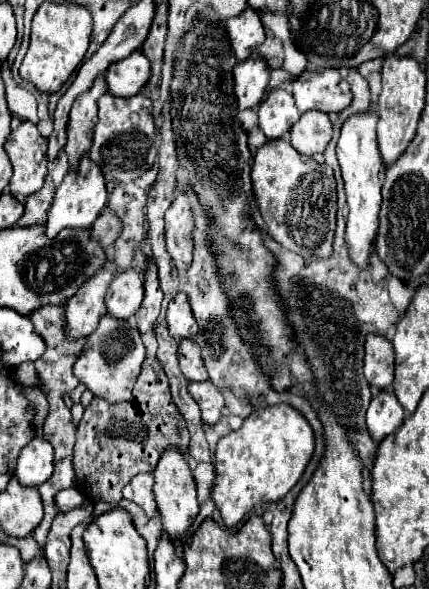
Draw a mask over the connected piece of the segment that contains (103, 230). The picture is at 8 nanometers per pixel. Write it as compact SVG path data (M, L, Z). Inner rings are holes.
M103 209L103 213L97 217L95 225L91 227L91 239L97 241L103 249L109 249L113 245L115 237L119 237L119 231L121 231L119 219L109 209Z

